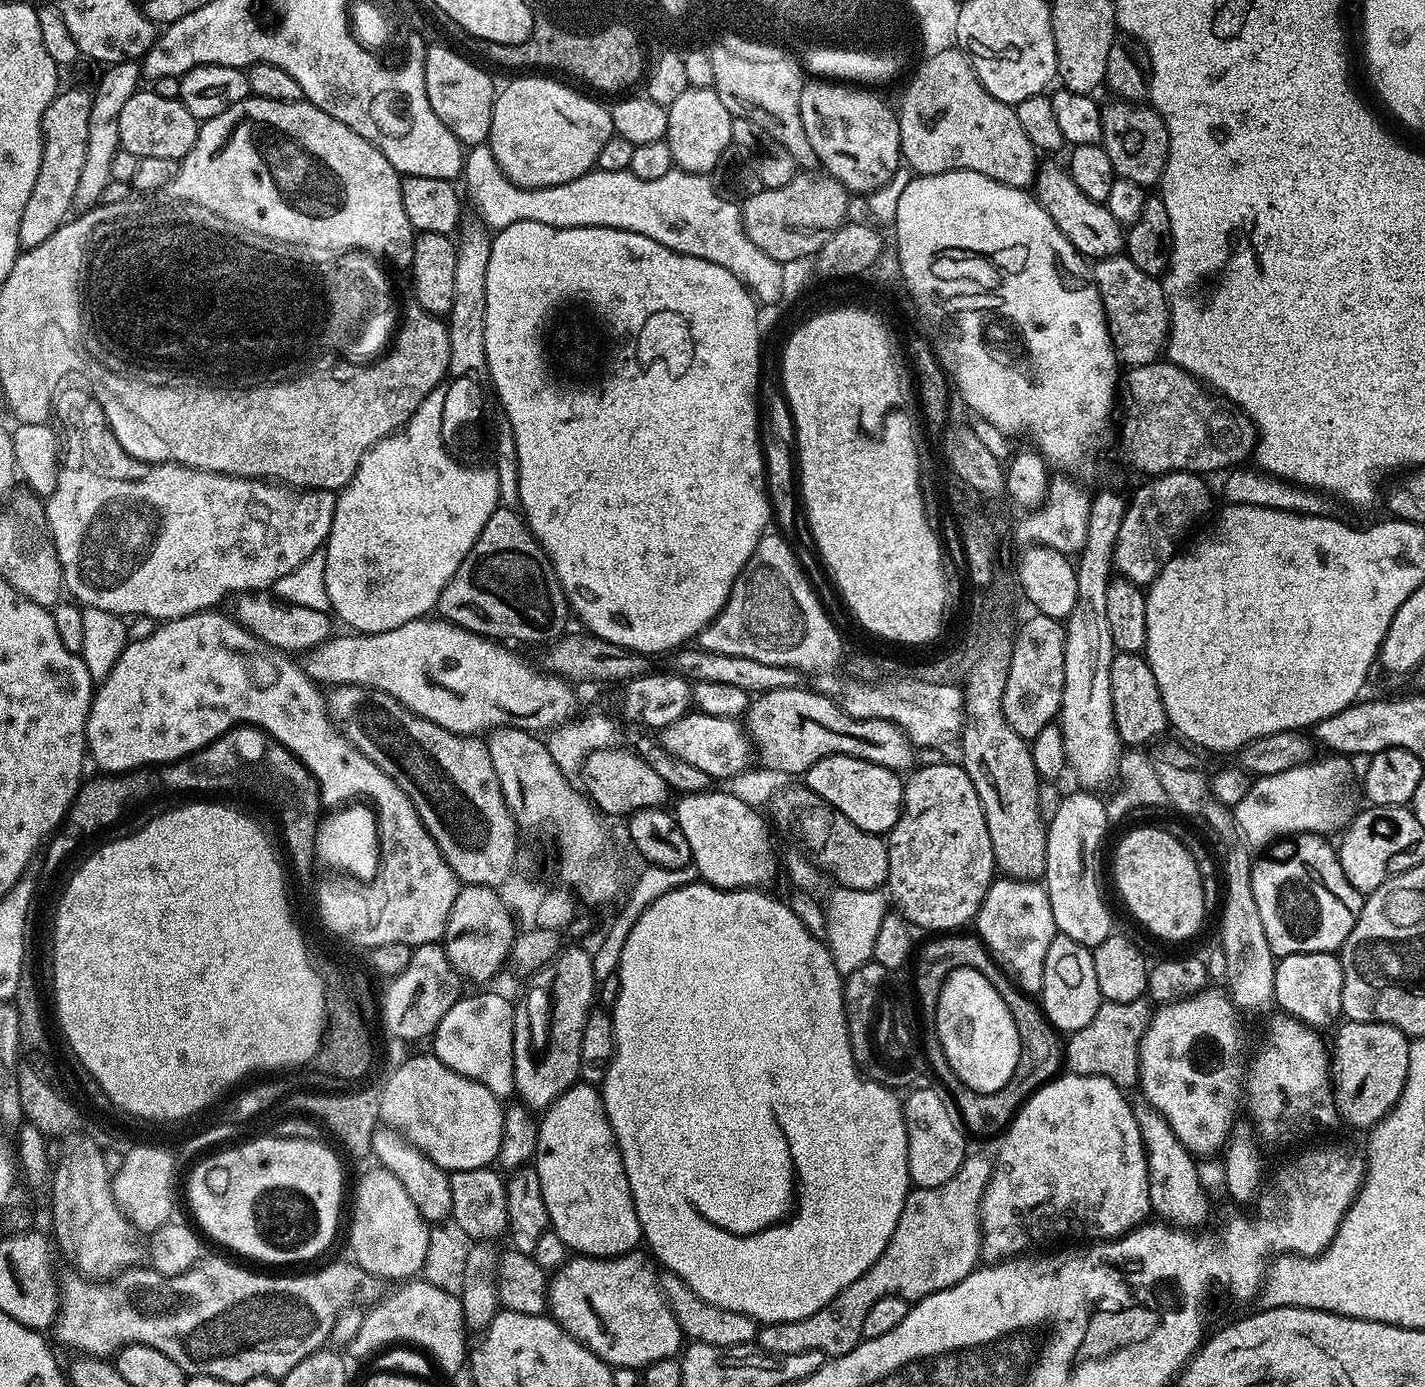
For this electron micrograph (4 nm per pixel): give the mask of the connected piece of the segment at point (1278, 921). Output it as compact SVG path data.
M1297 832L1271 845L1272 856L1264 856L1252 865L1254 901L1258 904L1266 939L1276 958L1303 952L1336 952L1344 945L1354 922L1358 922L1365 897L1346 878L1339 851L1333 841L1318 832Z

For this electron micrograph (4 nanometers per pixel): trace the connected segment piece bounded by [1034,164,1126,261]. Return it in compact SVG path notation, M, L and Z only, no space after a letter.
M1048 164L1039 169L1034 185L1034 195L1040 204L1054 218L1054 226L1066 234L1066 238L1075 248L1085 256L1085 259L1098 261L1118 256L1126 246L1125 225L1110 214L1107 203L1086 198L1082 190L1078 190L1074 178L1063 167Z

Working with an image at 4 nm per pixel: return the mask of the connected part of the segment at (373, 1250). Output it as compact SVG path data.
M373 1166L356 1184L356 1205L352 1208L352 1256L351 1259L366 1270L369 1276L381 1281L407 1281L421 1271L426 1262L427 1240L430 1231L429 1221L422 1218L418 1206L410 1202L402 1182L386 1169Z

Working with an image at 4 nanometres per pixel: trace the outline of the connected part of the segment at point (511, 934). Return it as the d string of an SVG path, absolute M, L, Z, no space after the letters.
M464 884L458 898L454 898L442 947L453 968L467 981L488 980L503 966L504 960L506 964L511 957L512 943L517 935L517 922L496 888L488 888L484 884Z

